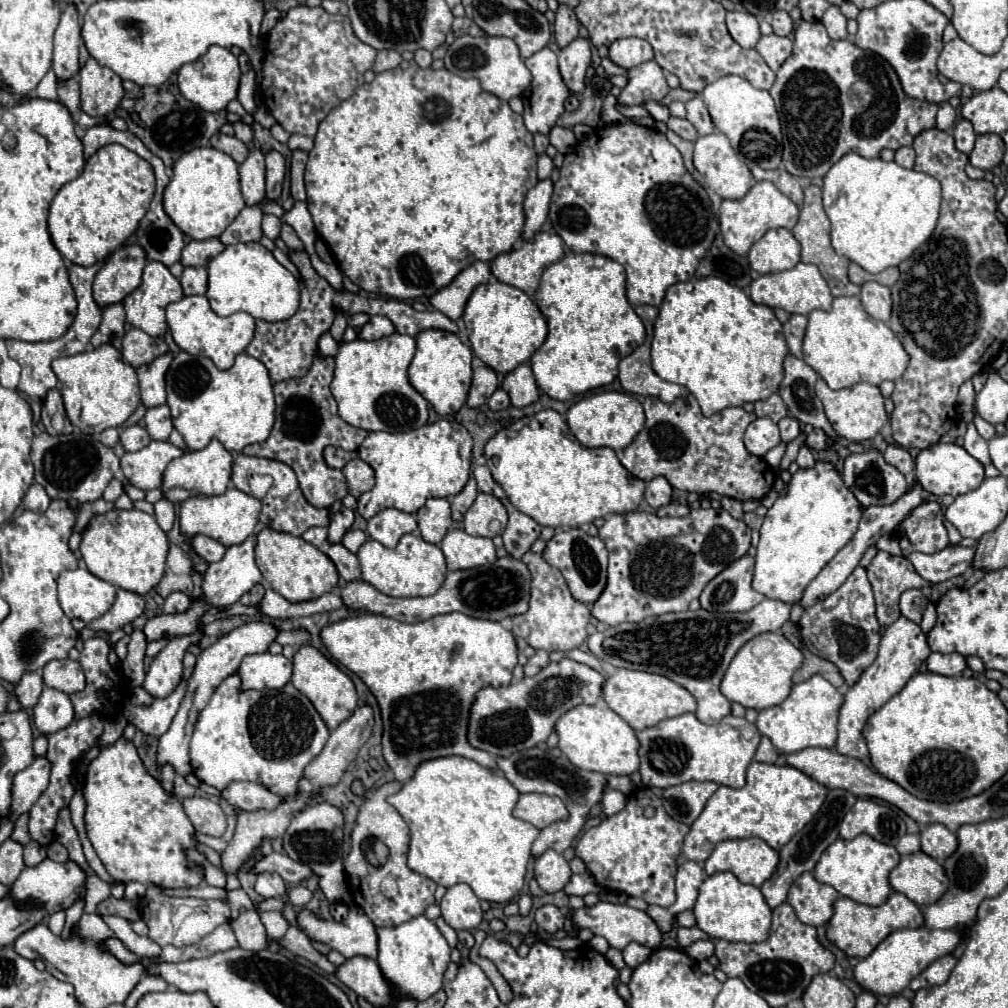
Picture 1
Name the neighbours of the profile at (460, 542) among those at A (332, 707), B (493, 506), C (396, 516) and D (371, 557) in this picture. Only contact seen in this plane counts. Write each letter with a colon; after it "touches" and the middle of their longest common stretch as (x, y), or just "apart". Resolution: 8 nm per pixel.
A: apart
B: touches (473, 534)
C: apart
D: touches (444, 557)

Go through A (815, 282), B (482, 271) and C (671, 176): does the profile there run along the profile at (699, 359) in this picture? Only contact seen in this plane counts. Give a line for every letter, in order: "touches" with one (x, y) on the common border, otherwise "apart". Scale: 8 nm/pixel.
A: touches (760, 303)
B: apart
C: touches (670, 286)

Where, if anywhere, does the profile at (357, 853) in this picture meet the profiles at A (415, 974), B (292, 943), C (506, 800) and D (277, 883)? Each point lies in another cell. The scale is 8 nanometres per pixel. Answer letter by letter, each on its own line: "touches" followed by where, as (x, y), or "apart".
A: touches (400, 924)
B: apart
C: touches (409, 838)
D: apart

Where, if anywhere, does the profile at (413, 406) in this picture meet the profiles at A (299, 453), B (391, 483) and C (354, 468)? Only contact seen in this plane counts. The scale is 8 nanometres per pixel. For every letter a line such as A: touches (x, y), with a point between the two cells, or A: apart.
A: touches (338, 411)
B: touches (401, 431)
C: apart

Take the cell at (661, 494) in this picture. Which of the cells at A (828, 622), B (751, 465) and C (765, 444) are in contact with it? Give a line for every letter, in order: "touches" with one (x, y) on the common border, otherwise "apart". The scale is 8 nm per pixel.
A: apart
B: touches (664, 478)
C: apart

